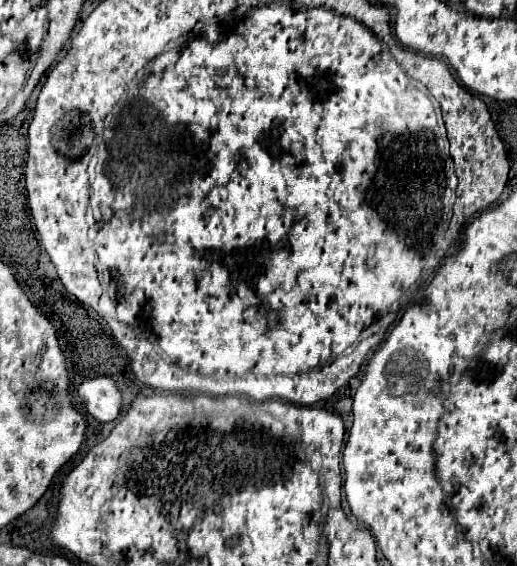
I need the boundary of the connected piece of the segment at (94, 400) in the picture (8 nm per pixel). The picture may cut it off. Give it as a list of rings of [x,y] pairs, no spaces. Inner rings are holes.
[[[101,376],[101,378],[85,380],[77,388],[77,394],[85,404],[85,410],[99,422],[111,422],[119,416],[121,392],[117,390],[111,378]]]

